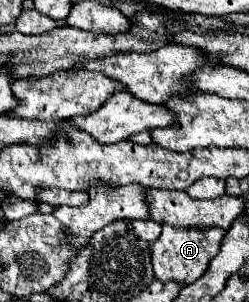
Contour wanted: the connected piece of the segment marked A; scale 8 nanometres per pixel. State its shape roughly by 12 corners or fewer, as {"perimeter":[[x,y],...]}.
{"perimeter":[[162,225],[150,243],[154,277],[194,283],[226,229]]}

